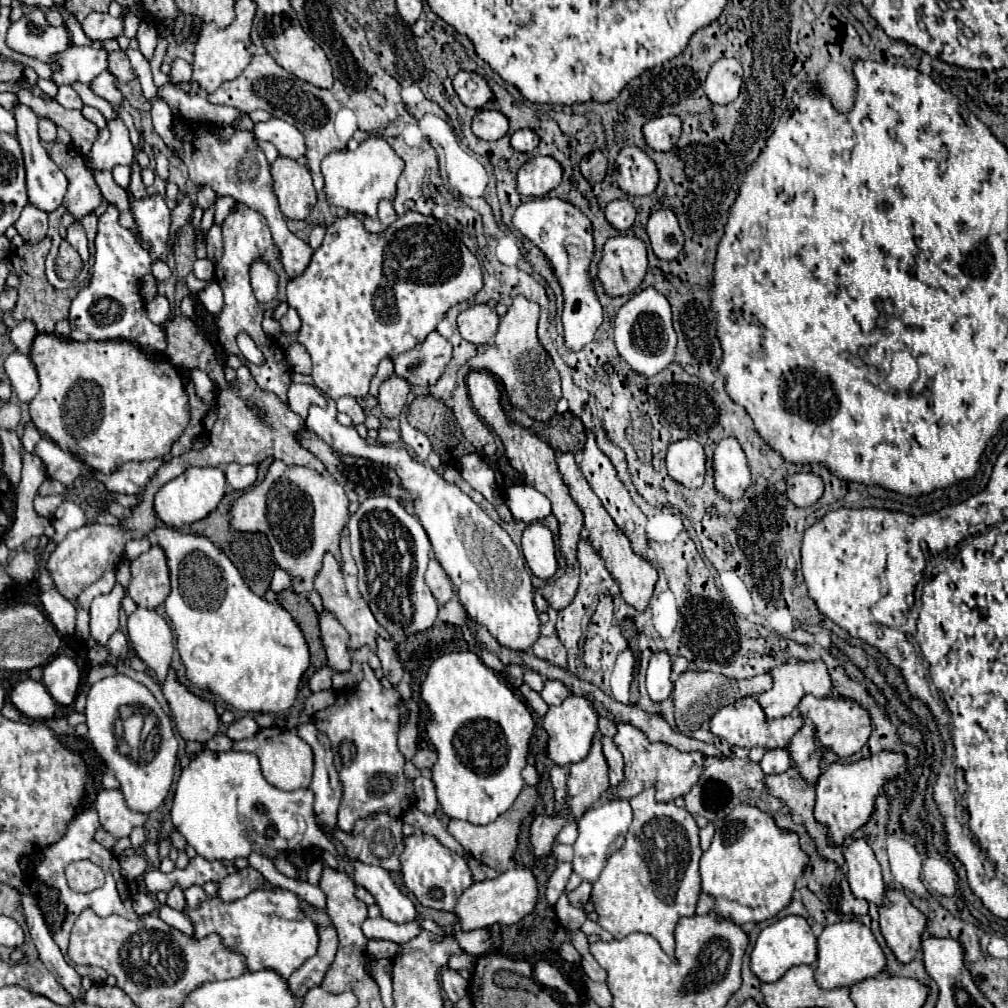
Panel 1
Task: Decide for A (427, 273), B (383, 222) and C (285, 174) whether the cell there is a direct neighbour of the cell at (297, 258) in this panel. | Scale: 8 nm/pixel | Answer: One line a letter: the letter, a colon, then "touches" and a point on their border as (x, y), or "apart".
A: touches (305, 269)
B: apart
C: touches (274, 194)

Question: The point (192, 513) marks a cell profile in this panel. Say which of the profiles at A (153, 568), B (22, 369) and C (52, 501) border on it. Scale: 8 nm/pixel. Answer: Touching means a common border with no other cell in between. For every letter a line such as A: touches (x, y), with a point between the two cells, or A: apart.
A: apart
B: apart
C: apart

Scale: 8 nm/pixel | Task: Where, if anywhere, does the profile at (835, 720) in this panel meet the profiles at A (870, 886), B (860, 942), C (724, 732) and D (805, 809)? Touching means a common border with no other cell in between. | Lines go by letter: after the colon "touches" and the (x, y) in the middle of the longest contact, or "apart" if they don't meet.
A: apart
B: apart
C: touches (799, 715)
D: apart

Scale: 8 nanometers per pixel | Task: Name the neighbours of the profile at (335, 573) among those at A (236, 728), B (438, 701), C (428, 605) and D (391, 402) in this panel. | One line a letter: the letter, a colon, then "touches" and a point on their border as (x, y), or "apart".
A: apart
B: apart
C: touches (358, 588)
D: apart

